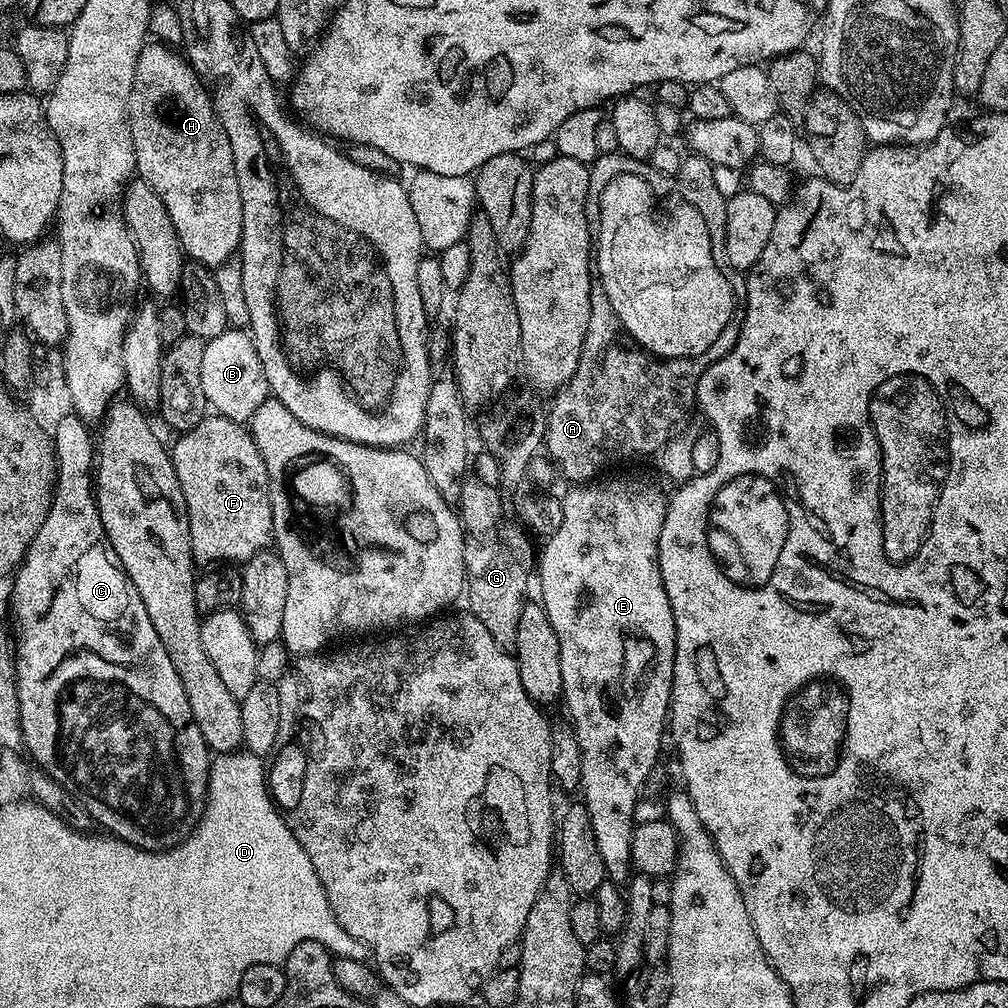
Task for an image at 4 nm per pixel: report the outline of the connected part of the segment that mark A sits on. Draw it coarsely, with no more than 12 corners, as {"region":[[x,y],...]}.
{"region":[[600,283],[580,361],[546,412],[568,482],[659,453],[744,308],[704,353],[659,359]]}

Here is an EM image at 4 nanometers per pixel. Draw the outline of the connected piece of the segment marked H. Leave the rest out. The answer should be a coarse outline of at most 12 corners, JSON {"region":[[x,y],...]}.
{"region":[[175,47],[138,54],[135,175],[185,257],[240,247],[230,138]]}

